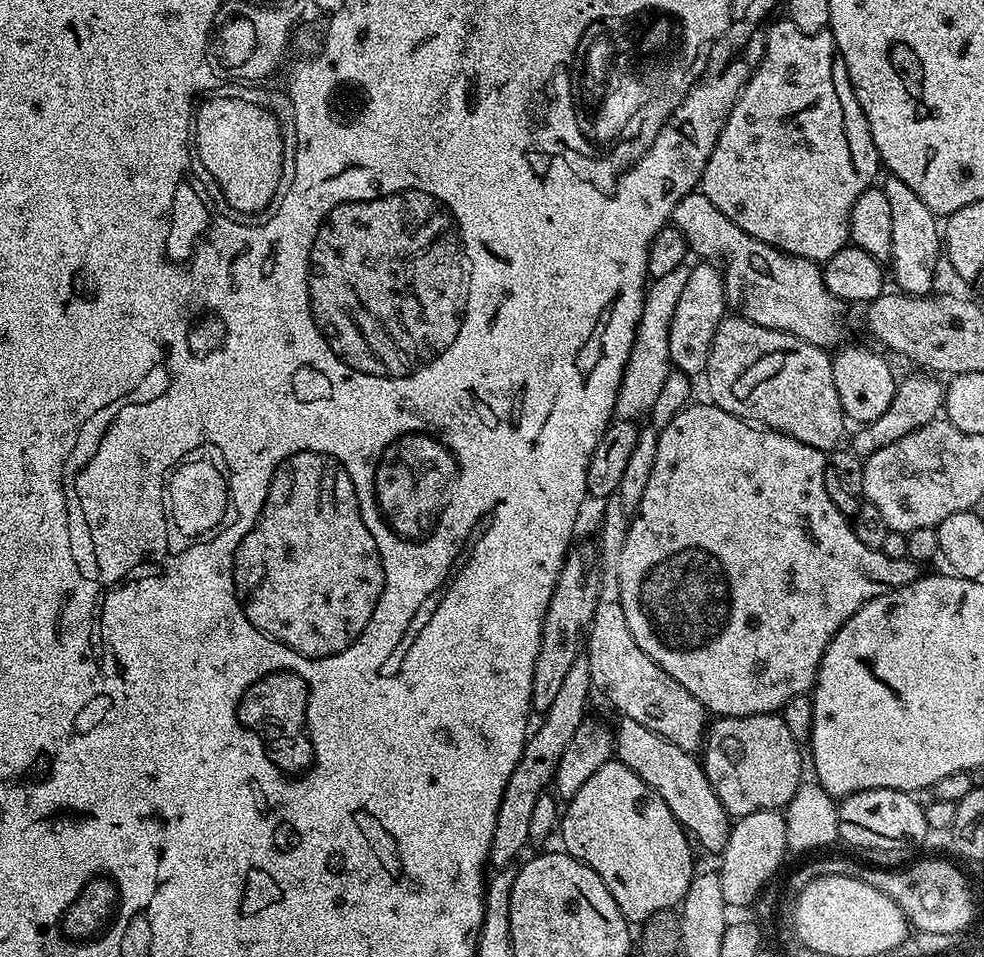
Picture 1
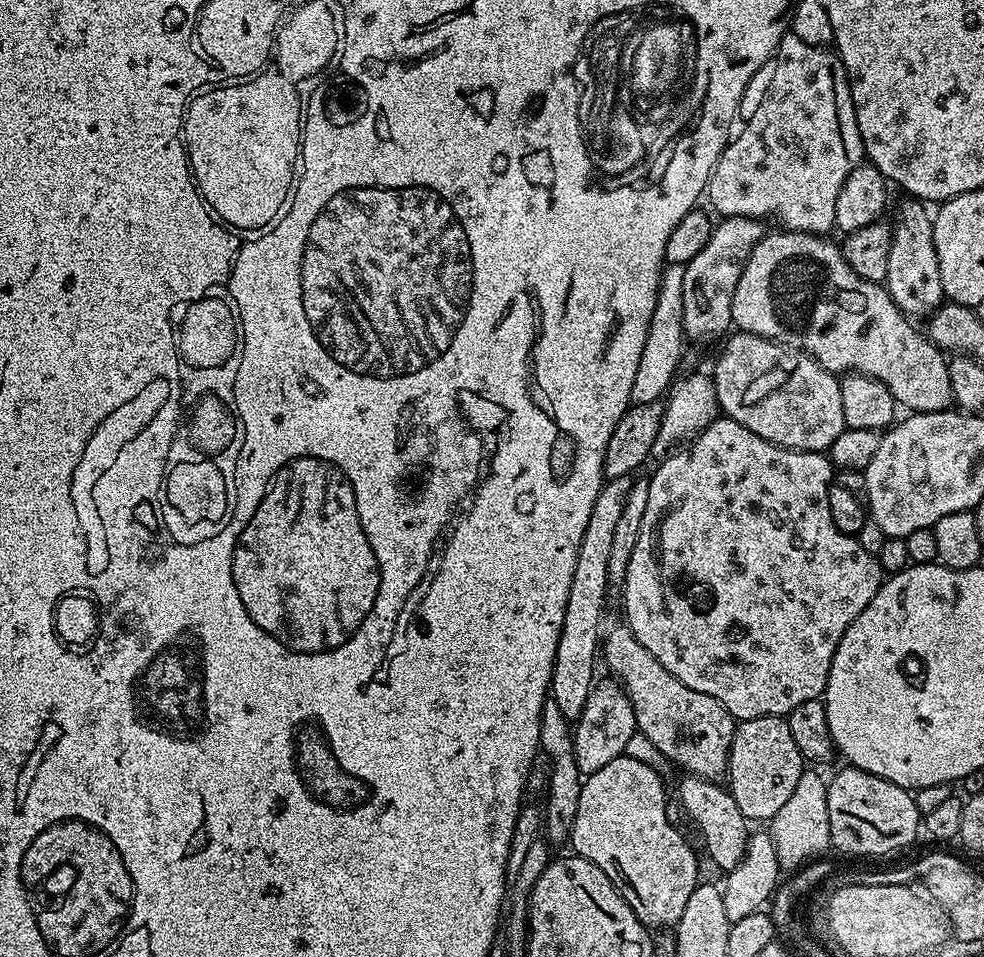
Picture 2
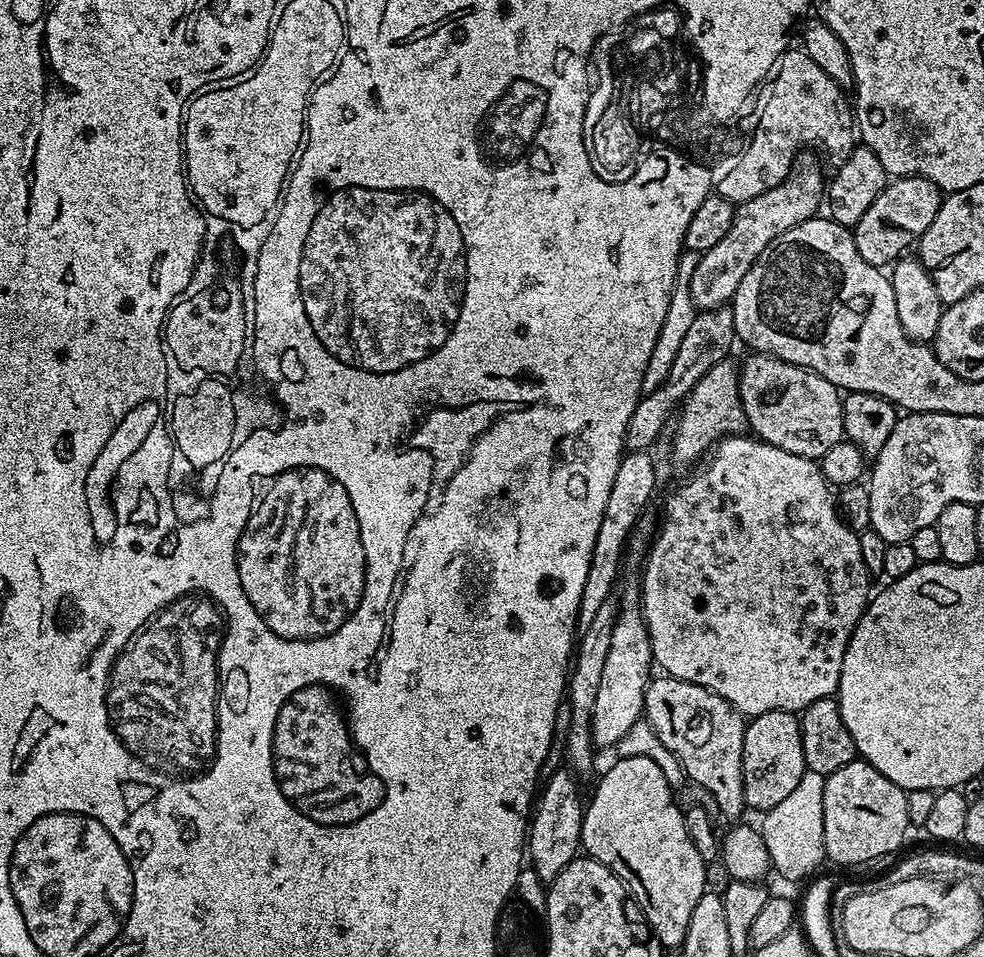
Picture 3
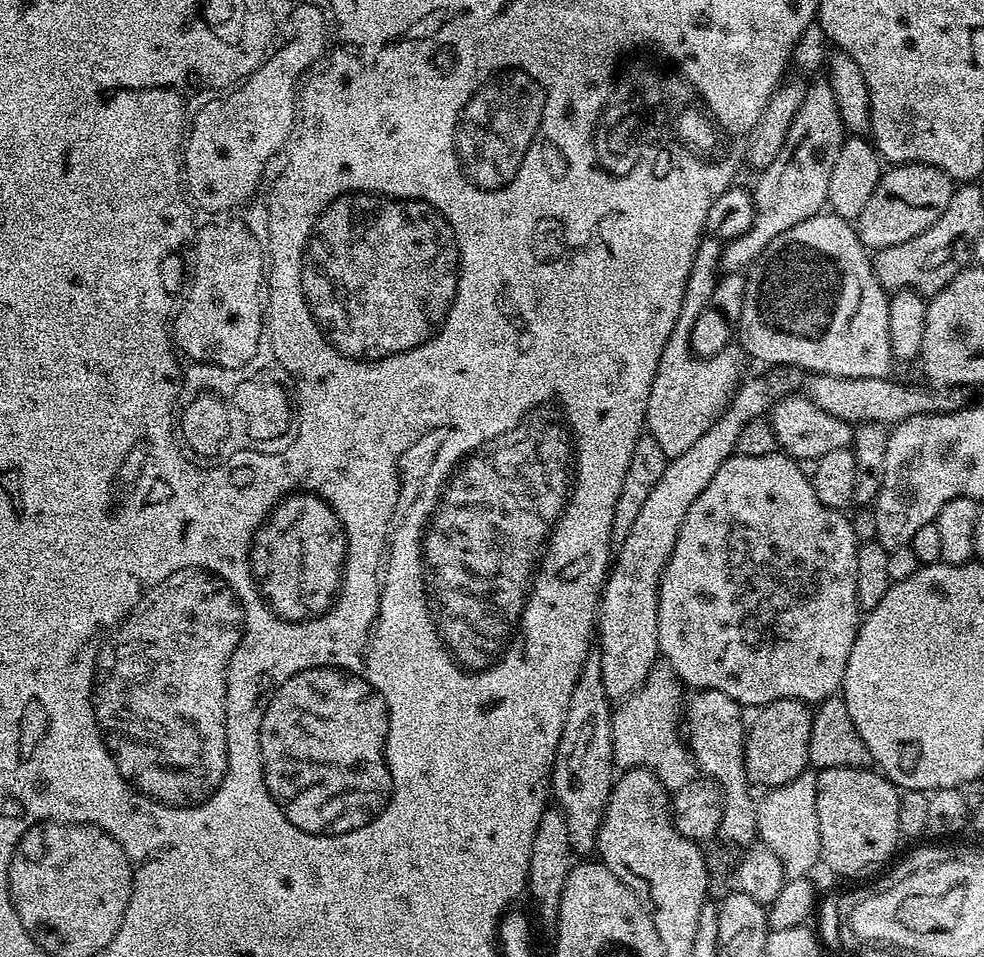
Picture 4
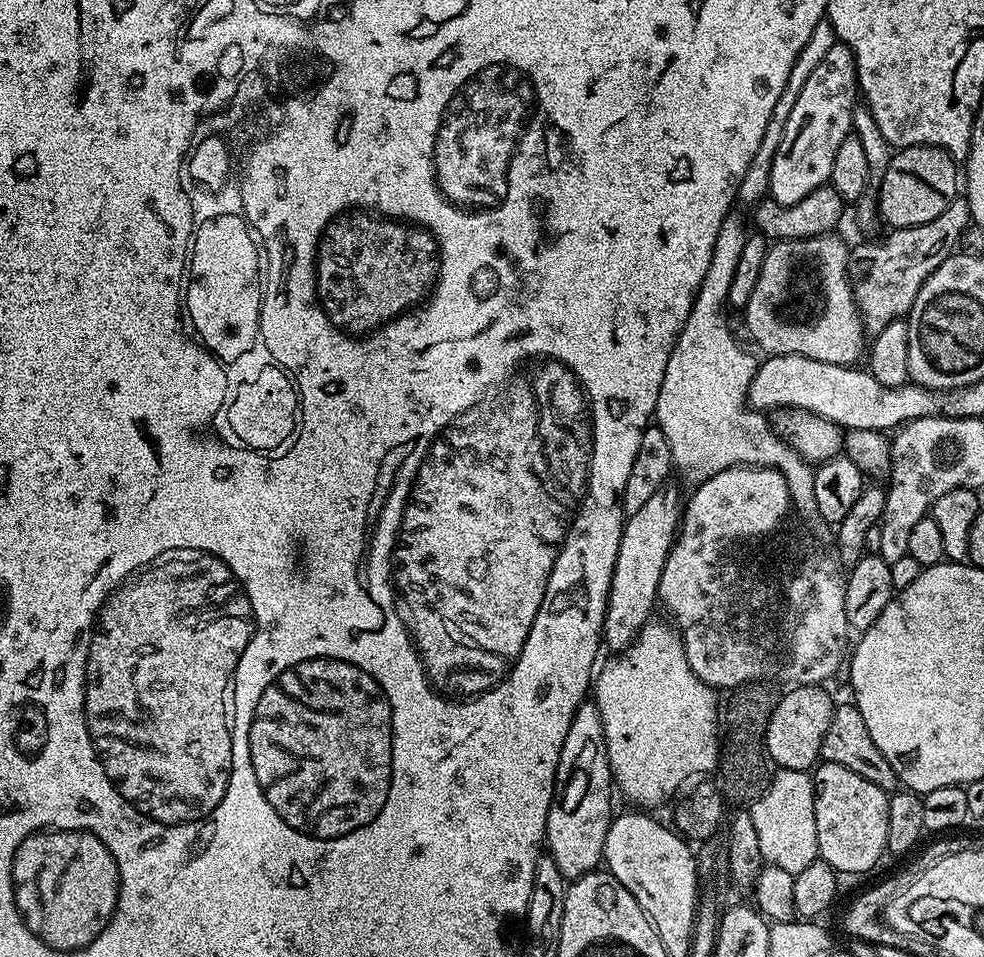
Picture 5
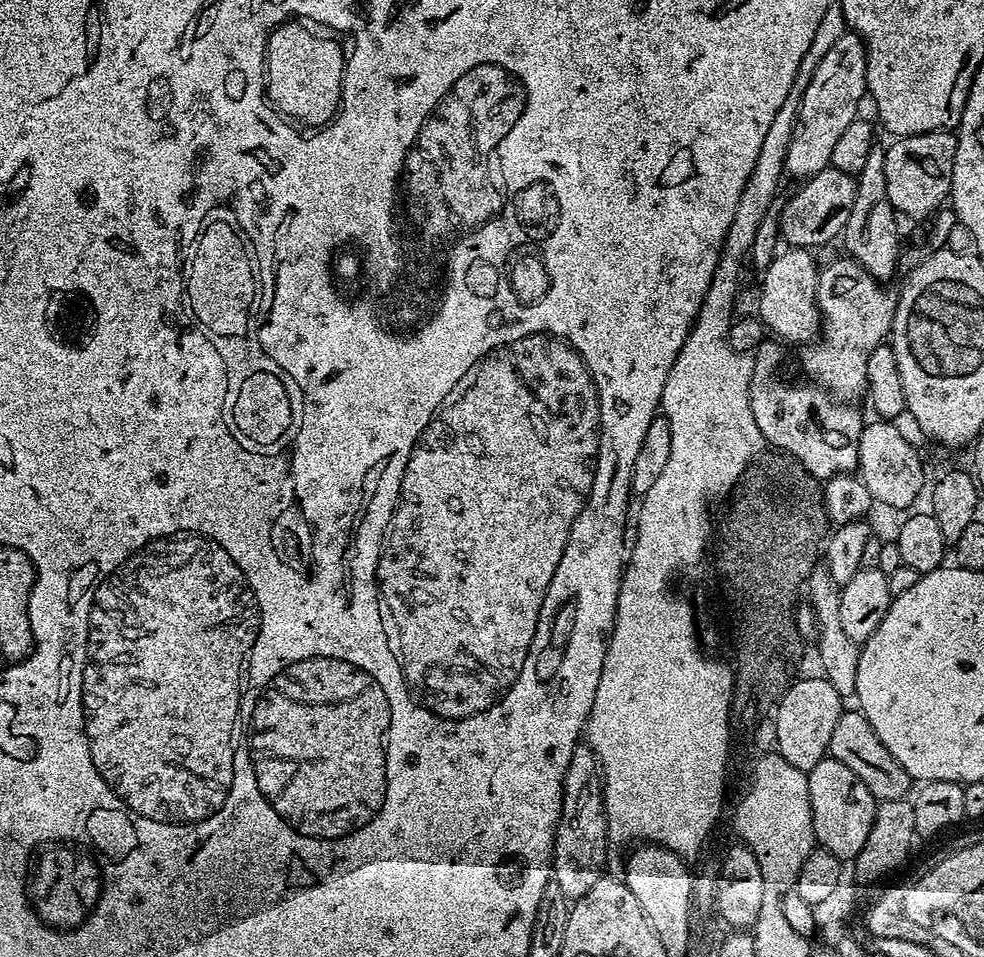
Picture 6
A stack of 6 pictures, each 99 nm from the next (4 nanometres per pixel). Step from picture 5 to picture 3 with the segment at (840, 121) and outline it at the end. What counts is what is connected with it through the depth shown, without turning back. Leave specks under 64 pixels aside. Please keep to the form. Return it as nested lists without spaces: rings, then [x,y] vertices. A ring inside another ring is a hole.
[[[801,154],[796,157],[792,171],[782,183],[766,190],[766,194],[758,194],[758,198],[750,198],[745,204],[739,205],[730,230],[726,230],[722,242],[703,252],[694,270],[694,278],[690,280],[688,289],[697,309],[713,310],[725,307],[738,290],[742,278],[746,278],[746,270],[754,266],[762,250],[766,250],[766,246],[770,246],[770,242],[774,242],[778,234],[786,234],[786,230],[817,215],[821,211],[825,196],[826,172],[824,176],[814,157]]]

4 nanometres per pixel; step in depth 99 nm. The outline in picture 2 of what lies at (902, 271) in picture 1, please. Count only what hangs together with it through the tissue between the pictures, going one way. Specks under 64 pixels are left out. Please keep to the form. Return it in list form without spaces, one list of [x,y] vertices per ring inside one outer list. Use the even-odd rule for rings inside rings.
[[[904,198],[901,202],[892,224],[890,262],[886,262],[886,278],[883,281],[890,298],[909,318],[930,317],[945,299],[942,278],[938,274],[938,254],[934,246],[934,216],[924,208],[927,207],[915,198]]]

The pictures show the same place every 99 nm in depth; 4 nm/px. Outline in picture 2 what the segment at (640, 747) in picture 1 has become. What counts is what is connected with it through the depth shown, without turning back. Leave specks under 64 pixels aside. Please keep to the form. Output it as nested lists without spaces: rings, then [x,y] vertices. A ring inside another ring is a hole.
[[[681,775],[680,791],[678,797],[685,807],[687,819],[696,823],[698,831],[704,835],[703,851],[714,861],[718,862],[722,870],[727,874],[742,862],[746,854],[746,846],[750,835],[750,821],[738,810],[738,802],[728,793],[723,783],[715,780],[703,780],[697,776]]]

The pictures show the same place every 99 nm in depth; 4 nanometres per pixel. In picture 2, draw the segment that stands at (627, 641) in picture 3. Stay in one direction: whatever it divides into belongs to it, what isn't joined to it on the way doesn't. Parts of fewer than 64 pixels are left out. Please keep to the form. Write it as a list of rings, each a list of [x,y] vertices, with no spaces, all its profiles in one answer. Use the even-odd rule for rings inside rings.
[[[600,678],[593,683],[590,694],[586,698],[586,706],[574,722],[572,734],[574,758],[581,777],[584,778],[602,770],[602,766],[614,762],[614,758],[623,756],[626,742],[630,742],[630,738],[638,732],[634,710],[630,706],[628,696],[624,694],[623,687],[615,679],[607,679]]]

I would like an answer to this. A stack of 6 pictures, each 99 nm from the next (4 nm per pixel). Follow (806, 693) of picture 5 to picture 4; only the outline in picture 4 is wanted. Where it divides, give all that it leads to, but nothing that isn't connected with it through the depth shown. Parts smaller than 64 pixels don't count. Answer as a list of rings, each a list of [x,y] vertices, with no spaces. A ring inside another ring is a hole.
[[[775,700],[763,705],[756,717],[751,717],[750,727],[744,741],[744,769],[748,771],[753,785],[761,784],[764,790],[771,790],[798,778],[809,767],[810,732],[812,730],[813,709],[802,700]]]

